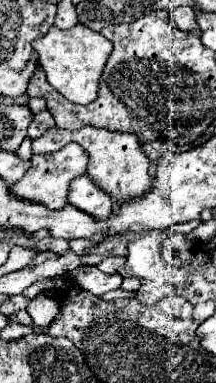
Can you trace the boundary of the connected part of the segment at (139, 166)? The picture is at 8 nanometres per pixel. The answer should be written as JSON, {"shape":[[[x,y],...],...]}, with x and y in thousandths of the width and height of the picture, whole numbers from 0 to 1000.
{"shape":[[[380,332],[370,342],[296,342],[296,337],[231,337],[185,363],[148,373],[157,399],[250,399],[259,389],[296,384],[306,373],[361,373],[380,379],[417,405],[417,446],[407,462],[435,473],[444,488],[491,499],[519,520],[519,530],[565,535],[574,525],[639,520],[676,509],[704,488],[694,457],[685,457],[685,410],[667,405],[639,363],[620,352],[546,352],[444,332]]]}

